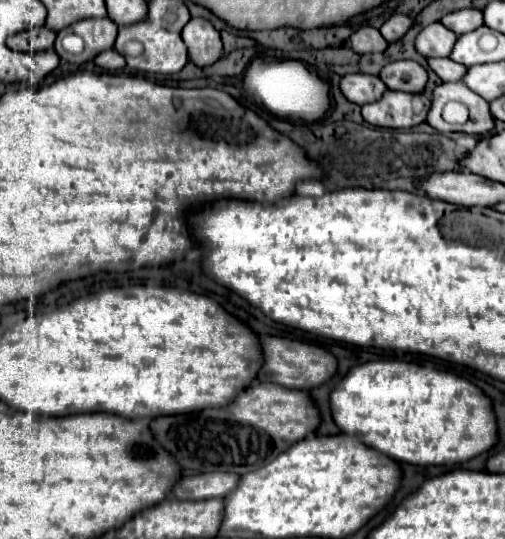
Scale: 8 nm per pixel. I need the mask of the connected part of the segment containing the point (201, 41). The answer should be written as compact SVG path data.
M192 18L184 30L182 40L188 48L188 58L198 68L214 64L222 54L222 40L214 26L202 18Z

